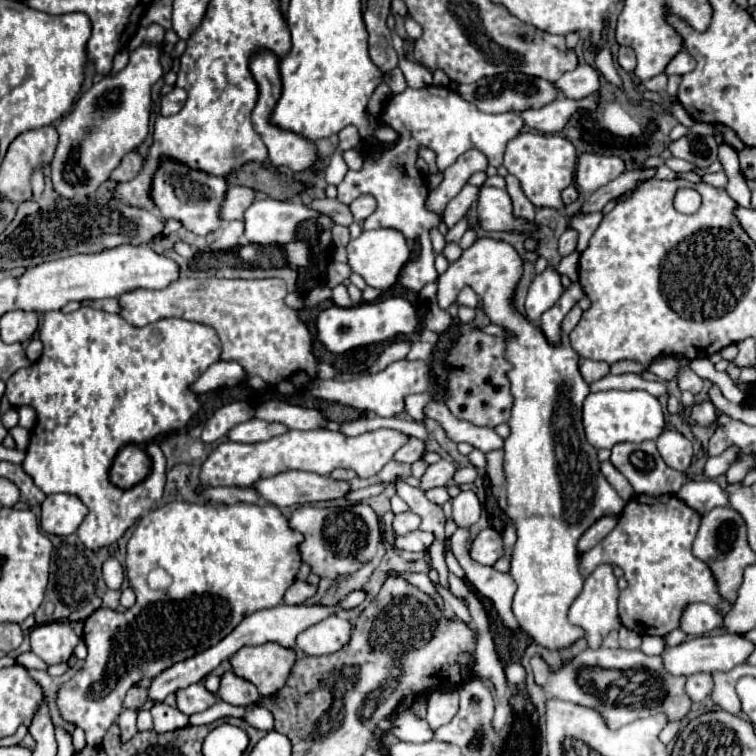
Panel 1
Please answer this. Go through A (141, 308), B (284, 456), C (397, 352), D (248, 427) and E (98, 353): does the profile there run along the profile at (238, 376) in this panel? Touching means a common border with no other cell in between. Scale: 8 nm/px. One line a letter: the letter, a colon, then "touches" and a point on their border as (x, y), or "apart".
A: touches (238, 363)
B: apart
C: apart
D: apart
E: touches (199, 376)

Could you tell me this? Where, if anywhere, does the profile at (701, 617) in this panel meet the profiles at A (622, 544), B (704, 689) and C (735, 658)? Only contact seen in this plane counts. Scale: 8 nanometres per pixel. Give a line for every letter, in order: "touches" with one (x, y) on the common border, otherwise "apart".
A: touches (696, 602)
B: apart
C: touches (706, 633)

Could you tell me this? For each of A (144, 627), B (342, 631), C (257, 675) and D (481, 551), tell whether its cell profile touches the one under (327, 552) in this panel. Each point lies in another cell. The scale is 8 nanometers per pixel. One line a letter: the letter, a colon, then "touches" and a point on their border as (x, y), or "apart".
A: touches (300, 535)
B: apart
C: apart
D: apart

